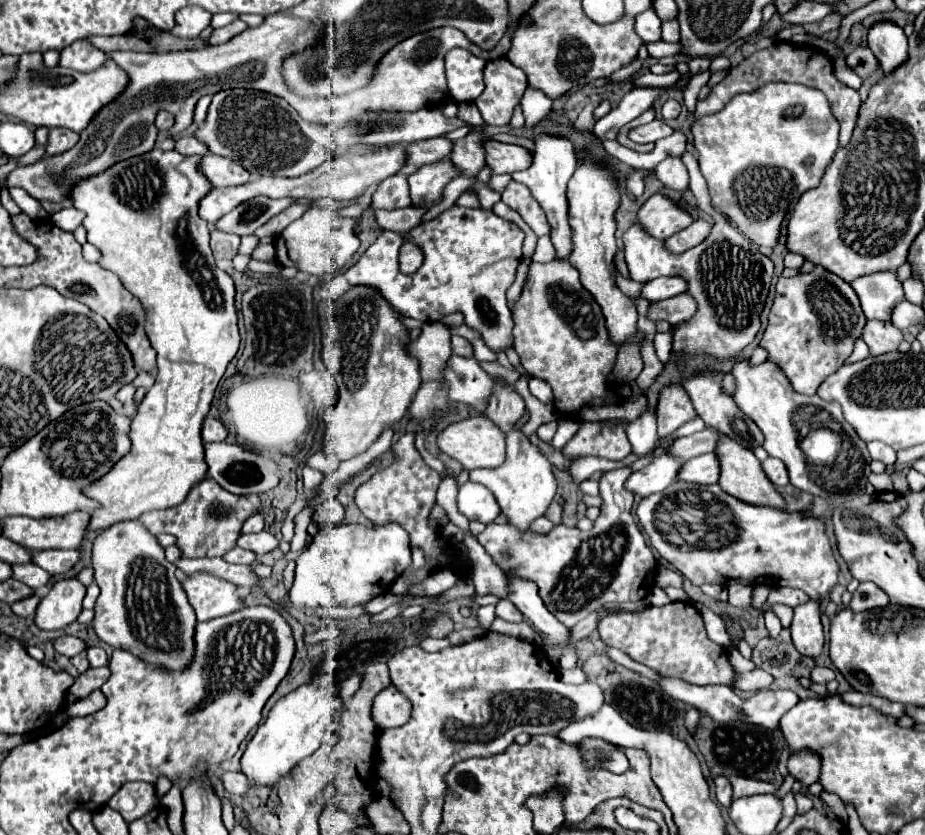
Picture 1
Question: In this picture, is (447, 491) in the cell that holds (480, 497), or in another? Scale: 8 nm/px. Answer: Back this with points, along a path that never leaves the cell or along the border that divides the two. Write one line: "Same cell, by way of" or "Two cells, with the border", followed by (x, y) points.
Two cells, with the border (459, 487), (459, 491), (456, 497), (458, 513), (463, 514), (463, 516), (466, 516), (467, 520), (470, 521)

